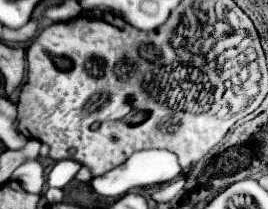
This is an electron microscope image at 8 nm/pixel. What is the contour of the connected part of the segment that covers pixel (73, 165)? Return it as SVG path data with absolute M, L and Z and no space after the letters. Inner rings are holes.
M59 160L55 164L55 168L51 170L51 174L47 178L47 184L63 188L63 186L67 186L75 178L75 174L79 170L81 170L81 164L77 160Z

